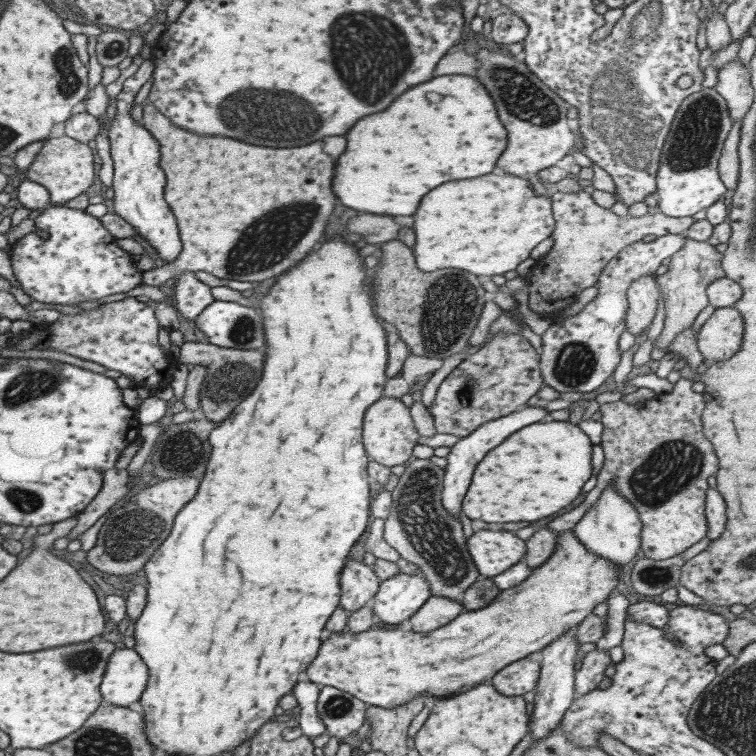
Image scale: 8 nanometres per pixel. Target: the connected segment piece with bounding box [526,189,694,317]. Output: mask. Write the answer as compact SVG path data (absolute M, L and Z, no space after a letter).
M582 189L575 193L552 190L550 203L554 229L549 237L553 239L553 245L547 254L535 261L526 277L528 308L551 317L573 304L581 290L593 286L607 261L619 254L622 248L641 241L647 234L660 237L683 233L694 221L691 217L665 216L657 210L639 217L619 217L609 209L597 206L591 195Z

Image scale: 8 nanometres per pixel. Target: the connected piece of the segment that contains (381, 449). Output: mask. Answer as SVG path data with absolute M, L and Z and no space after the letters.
M390 395L380 397L364 412L361 442L368 461L387 468L401 465L411 456L411 448L418 442L419 437L407 405L401 403L399 398Z

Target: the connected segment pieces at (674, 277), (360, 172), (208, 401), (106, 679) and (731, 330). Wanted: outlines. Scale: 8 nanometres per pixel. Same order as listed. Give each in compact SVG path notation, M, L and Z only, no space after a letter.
M685 237L681 248L670 257L671 261L667 266L667 271L662 275L655 276L658 292L663 297L663 329L654 339L654 346L661 350L667 350L672 338L677 332L690 328L695 320L695 316L708 304L706 297L707 285L717 278L724 276L720 267L722 254L709 245L708 241L694 241Z
M463 74L437 76L429 82L423 82L423 86L409 88L383 112L369 114L355 122L345 138L347 148L337 160L331 182L333 194L347 208L383 216L409 216L415 212L423 194L427 194L431 188L451 180L489 174L507 144L505 128L497 118L487 90L479 84L477 78Z
M184 342L179 346L178 360L186 364L200 364L206 368L206 373L198 390L199 412L202 418L205 418L216 424L220 423L232 410L253 390L255 384L259 380L262 371L262 360L264 355L261 355L256 349L239 350L221 348L213 346L209 343L201 342Z
M116 648L108 658L98 689L103 702L127 707L140 700L147 679L146 664L139 655L131 648Z
M731 306L715 308L696 334L697 350L702 360L729 360L742 341L742 315Z

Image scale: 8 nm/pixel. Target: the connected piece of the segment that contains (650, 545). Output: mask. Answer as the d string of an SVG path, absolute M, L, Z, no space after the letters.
M679 377L671 392L656 394L644 402L630 405L619 400L599 405L602 424L599 444L605 459L601 464L601 470L597 473L595 487L587 492L579 506L553 518L547 524L551 531L572 530L583 513L595 506L603 490L611 486L619 496L625 498L625 502L629 502L637 510L641 522L640 548L645 558L665 560L677 556L707 535L703 498L705 498L707 478L717 472L717 458L713 446L702 433L701 413L705 400L702 393L691 389L691 384L689 379Z

